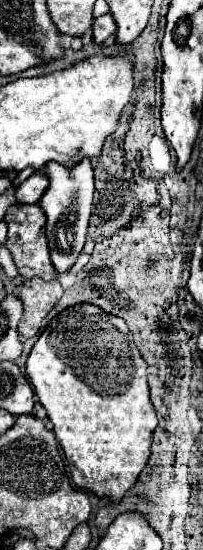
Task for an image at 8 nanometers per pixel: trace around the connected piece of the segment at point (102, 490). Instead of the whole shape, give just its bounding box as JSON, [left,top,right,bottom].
[26,304,158,502]

